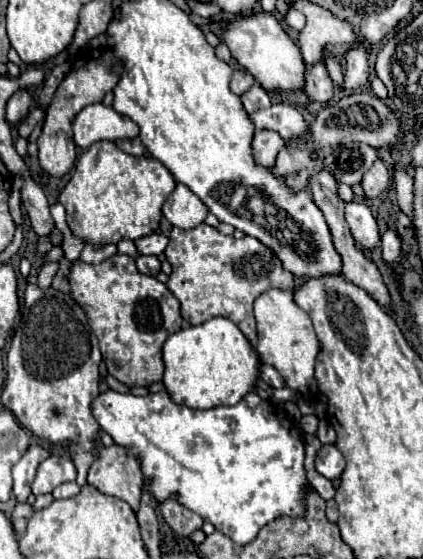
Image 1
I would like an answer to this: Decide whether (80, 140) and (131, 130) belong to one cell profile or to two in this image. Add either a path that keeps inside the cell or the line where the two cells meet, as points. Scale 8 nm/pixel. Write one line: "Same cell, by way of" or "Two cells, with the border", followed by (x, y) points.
Same cell, by way of (86, 139)

